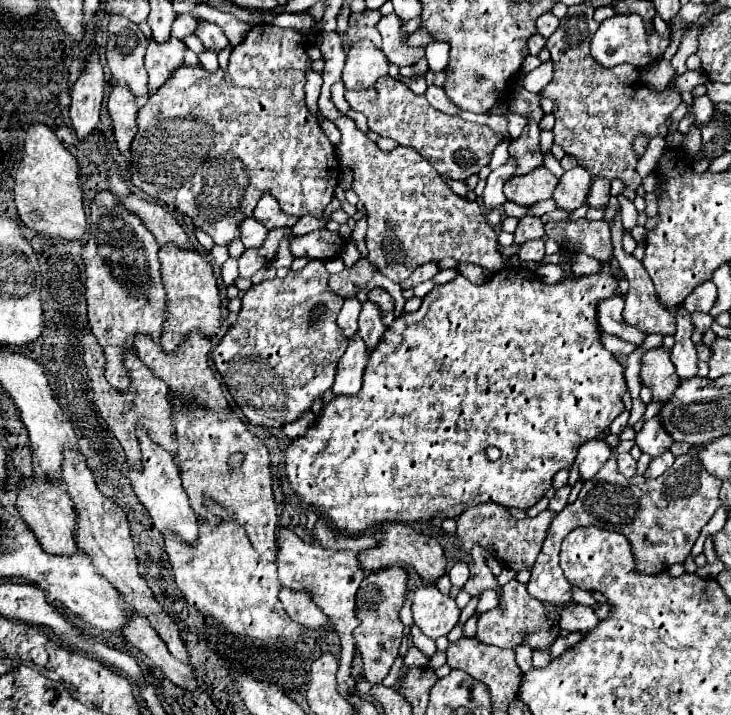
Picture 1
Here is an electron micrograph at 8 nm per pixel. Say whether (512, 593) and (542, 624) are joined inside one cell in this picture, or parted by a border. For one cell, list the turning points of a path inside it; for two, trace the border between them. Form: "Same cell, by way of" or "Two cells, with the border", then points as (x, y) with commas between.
Same cell, by way of (513, 606), (536, 619)

